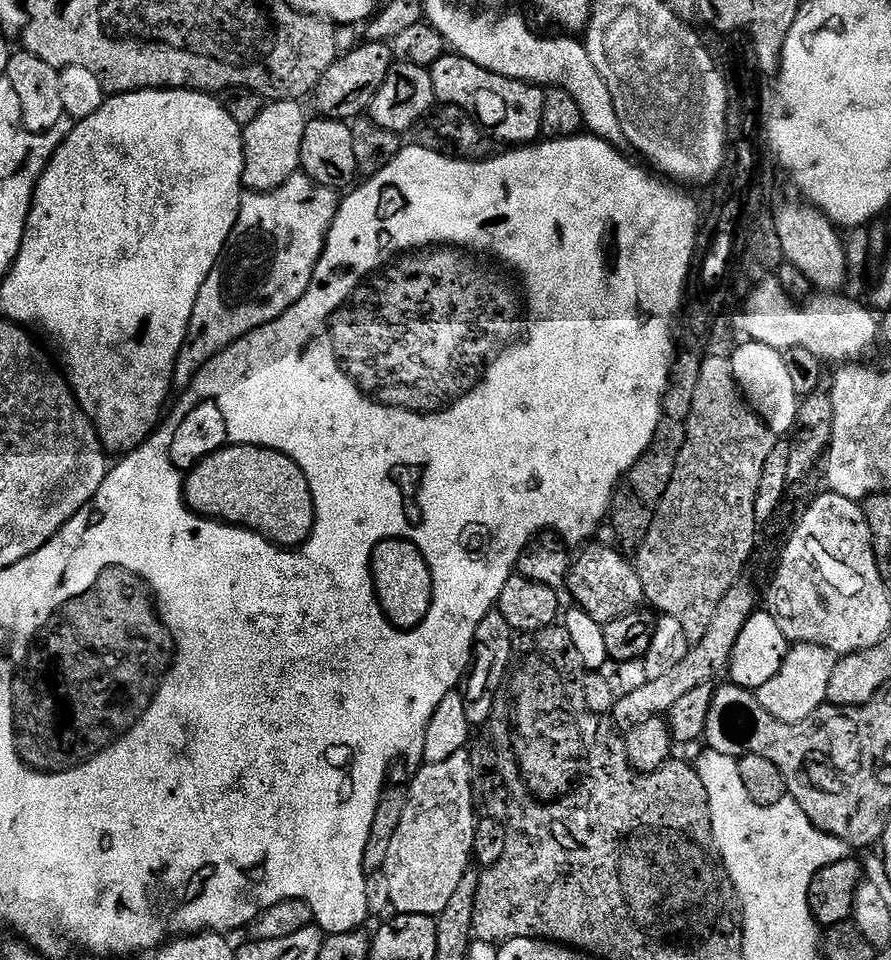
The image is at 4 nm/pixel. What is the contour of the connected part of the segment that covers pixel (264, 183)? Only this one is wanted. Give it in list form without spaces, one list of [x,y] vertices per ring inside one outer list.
[[[273,100],[265,103],[254,122],[243,125],[243,187],[248,192],[269,192],[301,171],[302,134],[306,123],[304,106],[295,100]]]

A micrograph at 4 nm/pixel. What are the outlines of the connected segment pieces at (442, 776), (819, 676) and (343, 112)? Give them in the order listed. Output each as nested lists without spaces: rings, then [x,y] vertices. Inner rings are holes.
[[[465,750],[446,758],[446,762],[424,764],[421,769],[408,784],[408,801],[397,833],[391,839],[383,872],[386,882],[390,882],[390,905],[396,908],[399,915],[426,914],[437,917],[442,910],[446,910],[446,902],[450,902],[454,889],[470,871],[474,860],[472,847],[478,813],[472,804],[472,754]]]
[[[792,644],[778,674],[774,674],[774,678],[770,678],[766,686],[755,689],[758,702],[762,702],[767,712],[778,718],[778,722],[802,723],[826,703],[830,690],[830,674],[834,674],[836,662],[834,653],[822,646]]]
[[[364,42],[361,48],[353,52],[337,55],[336,60],[322,74],[314,93],[316,108],[321,117],[326,120],[343,120],[351,122],[363,117],[372,104],[374,94],[378,94],[378,86],[386,82],[386,74],[390,74],[394,63],[391,43]]]

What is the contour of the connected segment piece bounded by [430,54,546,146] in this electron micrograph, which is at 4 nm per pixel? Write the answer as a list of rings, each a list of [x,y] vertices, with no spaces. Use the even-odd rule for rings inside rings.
[[[455,54],[438,58],[430,71],[437,101],[469,112],[493,141],[501,140],[504,146],[527,146],[541,139],[542,106],[546,106],[545,89],[541,85],[482,70],[482,66]]]

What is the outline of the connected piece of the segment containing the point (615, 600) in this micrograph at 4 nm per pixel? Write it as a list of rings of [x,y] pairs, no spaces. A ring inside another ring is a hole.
[[[595,544],[585,547],[581,551],[585,552],[573,559],[572,568],[568,572],[566,592],[576,599],[575,607],[590,614],[592,620],[606,625],[611,620],[617,620],[637,611],[645,603],[645,598],[642,590],[642,578],[638,578],[635,563],[629,557],[627,560],[624,557],[627,555],[615,547],[613,547],[614,549],[603,548],[602,545]]]

